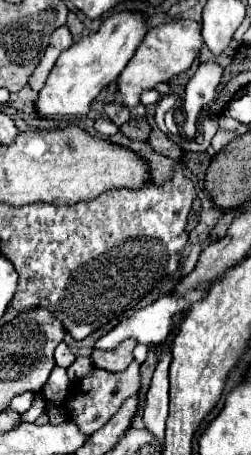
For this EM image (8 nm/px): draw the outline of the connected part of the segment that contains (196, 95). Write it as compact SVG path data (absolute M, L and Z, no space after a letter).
M205 61L197 67L195 75L185 85L183 110L186 120L182 131L187 138L193 139L196 136L199 115L203 107L215 99L221 75L223 75L221 65L217 65L215 61Z

